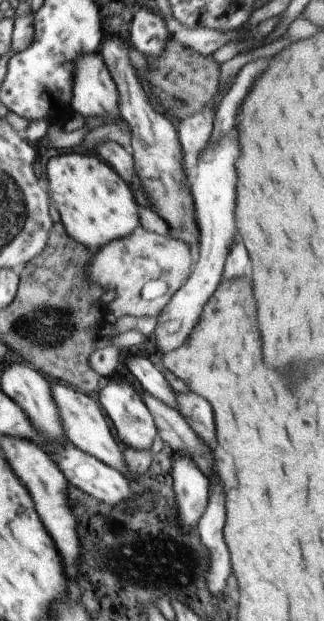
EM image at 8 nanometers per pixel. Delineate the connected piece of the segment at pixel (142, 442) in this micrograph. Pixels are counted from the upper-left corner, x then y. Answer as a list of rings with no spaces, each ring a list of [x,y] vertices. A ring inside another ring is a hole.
[[[127,374],[120,375],[120,378],[117,380],[114,377],[112,377],[112,379],[110,377],[110,380],[111,382],[100,390],[100,405],[104,407],[106,415],[112,419],[120,441],[122,441],[124,445],[127,445],[128,448],[150,451],[150,447],[152,447],[152,443],[154,443],[154,439],[156,439],[157,429],[154,418],[142,399],[141,389],[135,380]]]

